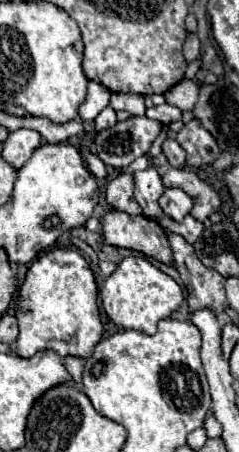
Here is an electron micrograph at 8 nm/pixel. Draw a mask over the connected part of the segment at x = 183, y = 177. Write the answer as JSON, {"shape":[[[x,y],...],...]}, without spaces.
{"shape":[[[169,168],[163,174],[163,184],[167,188],[181,188],[183,192],[187,192],[193,198],[191,216],[197,220],[209,218],[221,206],[219,194],[205,180],[201,180],[195,172],[187,170],[187,168],[183,168],[183,170]]]}

